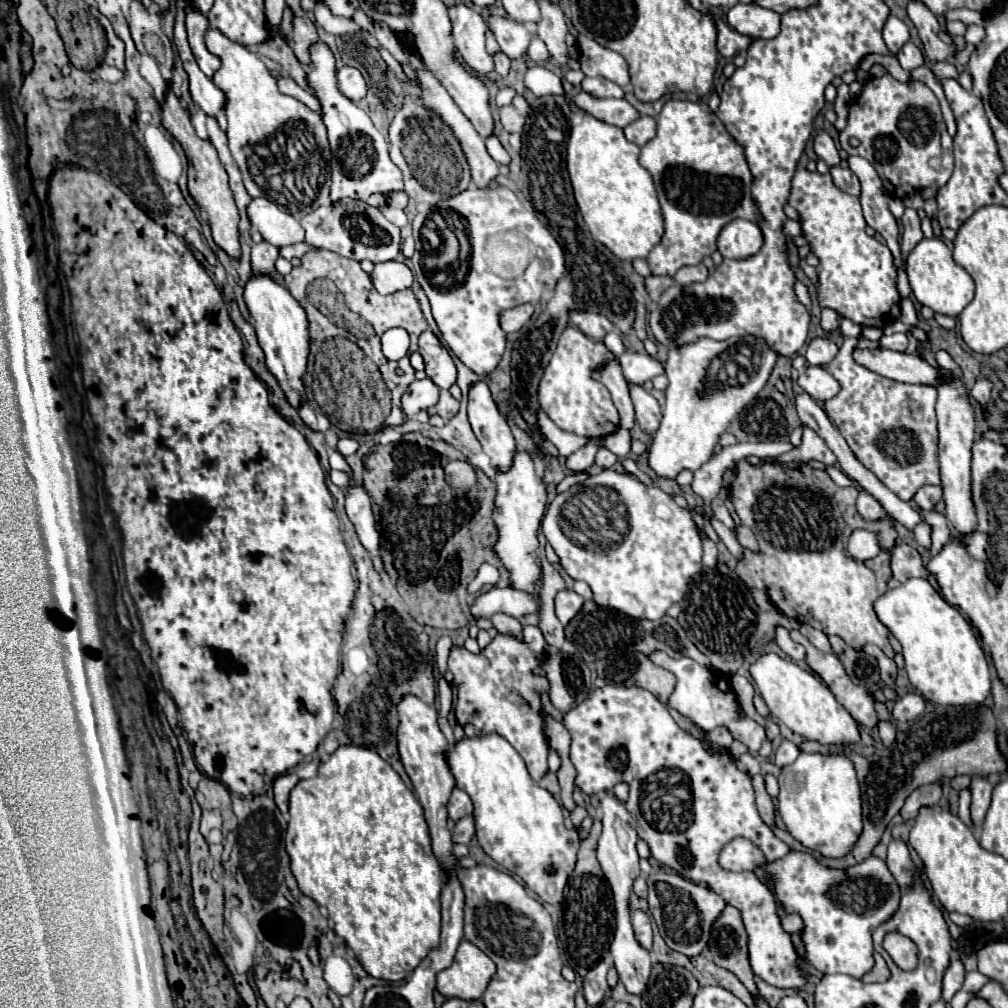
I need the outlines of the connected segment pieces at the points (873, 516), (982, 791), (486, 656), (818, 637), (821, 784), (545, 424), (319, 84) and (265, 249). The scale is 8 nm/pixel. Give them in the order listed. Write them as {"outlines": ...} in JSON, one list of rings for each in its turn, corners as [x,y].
{"outlines":[[[[861,491],[859,493],[856,501],[856,508],[866,521],[886,519],[886,521],[890,521],[890,523],[892,523],[892,527],[894,527],[892,518],[888,515],[888,513],[886,513],[886,511],[884,511],[880,503],[878,503],[876,499],[865,491]]],[[[972,777],[970,781],[970,793],[972,793],[972,803],[970,803],[970,813],[974,819],[976,829],[982,827],[982,817],[986,817],[986,809],[990,807],[990,793],[992,793],[992,783],[984,777]]],[[[524,627],[524,641],[518,641],[512,635],[496,635],[494,641],[482,649],[480,655],[468,653],[464,647],[452,647],[448,669],[454,673],[454,679],[458,683],[458,701],[454,705],[454,715],[460,721],[460,725],[472,723],[482,735],[486,733],[498,733],[504,739],[510,741],[510,745],[522,755],[526,761],[526,767],[534,781],[540,781],[548,773],[548,741],[544,735],[544,721],[542,721],[542,703],[540,693],[548,691],[548,681],[544,675],[534,675],[532,671],[540,667],[544,659],[544,647],[546,641],[542,637],[542,631],[538,627]]],[[[801,624],[800,632],[803,633],[803,635],[805,632],[805,634],[807,634],[805,636],[816,648],[827,653],[832,652],[828,637],[823,631],[815,629],[808,624]]],[[[802,751],[794,763],[782,767],[778,783],[778,813],[794,839],[798,839],[804,847],[812,851],[820,851],[824,857],[842,857],[842,853],[848,853],[852,849],[854,841],[858,841],[862,833],[862,799],[854,765],[848,757]]],[[[542,409],[536,411],[536,421],[538,421],[542,433],[544,433],[544,435],[558,447],[558,451],[560,451],[562,457],[568,457],[570,453],[578,451],[582,445],[590,443],[588,437],[580,437],[580,435],[574,435],[574,433],[560,431],[560,429],[552,423],[552,419],[550,419]]],[[[318,41],[310,49],[312,65],[308,67],[308,83],[314,87],[318,101],[322,103],[322,121],[328,129],[330,149],[332,149],[332,191],[330,199],[338,201],[342,197],[356,197],[368,199],[372,193],[388,193],[388,191],[402,191],[402,173],[392,163],[388,155],[388,143],[382,133],[374,127],[366,111],[346,99],[336,87],[336,59],[332,51]]],[[[262,241],[252,247],[252,269],[260,273],[272,275],[278,283],[282,283],[282,277],[274,269],[274,261],[280,257],[280,249],[268,241]]]]}

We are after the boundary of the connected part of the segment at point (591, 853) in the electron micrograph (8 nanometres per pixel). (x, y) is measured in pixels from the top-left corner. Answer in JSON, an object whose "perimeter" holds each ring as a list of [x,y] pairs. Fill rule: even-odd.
{"perimeter":[[[594,819],[590,835],[582,841],[578,849],[578,861],[572,877],[568,879],[568,885],[564,889],[564,911],[562,921],[558,923],[558,941],[562,949],[562,961],[564,965],[572,967],[580,977],[588,973],[610,949],[616,919],[614,919],[614,899],[612,893],[604,881],[602,869],[596,861],[596,845],[602,831],[600,819]]]}

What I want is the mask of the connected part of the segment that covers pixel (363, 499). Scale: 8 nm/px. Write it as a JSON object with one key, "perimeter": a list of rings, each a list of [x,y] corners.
{"perimeter":[[[354,483],[346,485],[346,513],[348,519],[356,525],[356,533],[360,537],[360,543],[372,553],[374,557],[374,567],[382,571],[382,561],[380,561],[380,539],[376,531],[376,519],[370,509],[370,495],[364,489],[364,485]]]}

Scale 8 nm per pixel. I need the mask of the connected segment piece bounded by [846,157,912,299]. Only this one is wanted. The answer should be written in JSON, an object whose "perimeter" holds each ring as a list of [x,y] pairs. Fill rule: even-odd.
{"perimeter":[[[848,157],[848,167],[852,173],[858,175],[860,185],[862,185],[862,195],[860,195],[860,203],[864,209],[864,219],[870,227],[874,227],[888,243],[888,249],[894,255],[894,265],[896,265],[896,273],[898,273],[898,293],[902,295],[902,299],[910,297],[910,285],[908,285],[908,275],[904,273],[902,267],[902,249],[900,249],[900,241],[898,241],[898,223],[894,219],[894,215],[888,209],[888,193],[882,189],[880,177],[876,173],[876,169],[864,159],[864,157]]]}

